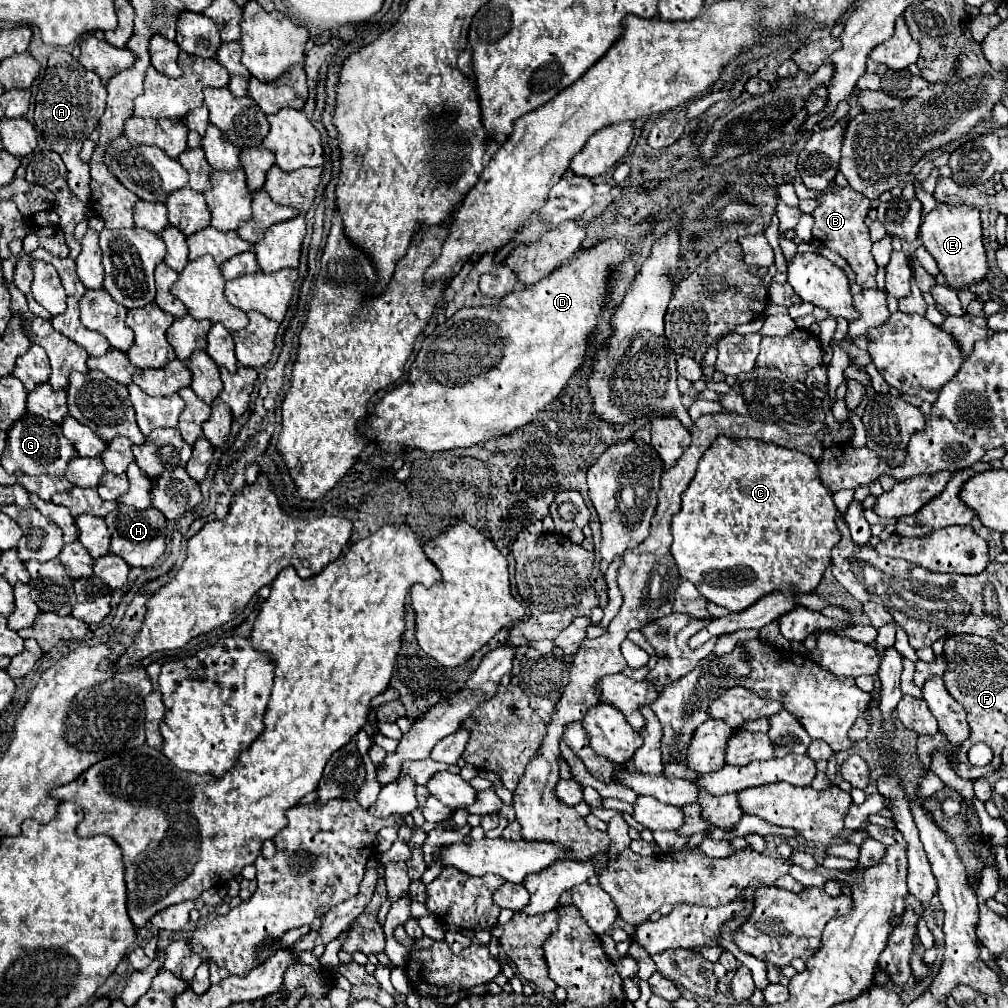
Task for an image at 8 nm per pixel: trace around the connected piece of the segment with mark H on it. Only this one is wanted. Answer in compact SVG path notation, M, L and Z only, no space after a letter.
M120 503L118 509L108 513L108 517L104 517L104 519L106 519L106 525L112 535L110 553L122 557L130 567L152 567L158 561L158 557L164 555L164 551L166 551L166 517L160 515L156 507L140 511L140 509Z

